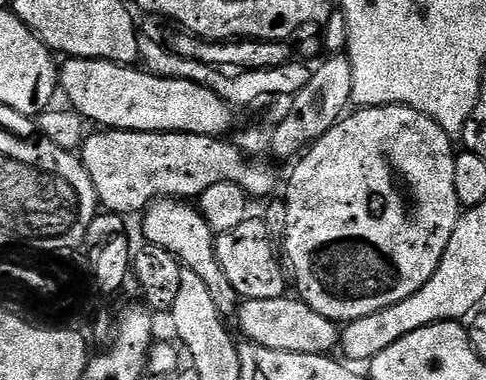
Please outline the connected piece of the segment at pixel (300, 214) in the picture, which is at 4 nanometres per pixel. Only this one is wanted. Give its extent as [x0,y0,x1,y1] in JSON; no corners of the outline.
[286,105,460,323]

